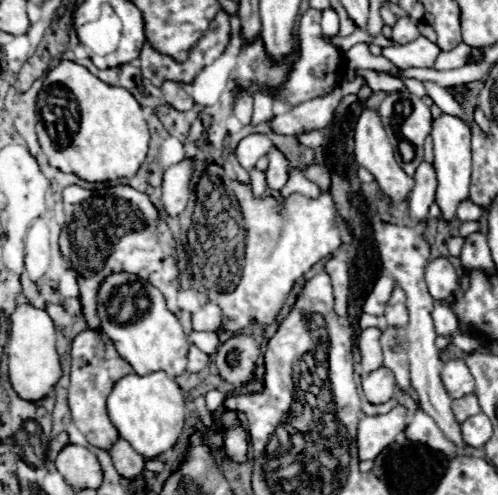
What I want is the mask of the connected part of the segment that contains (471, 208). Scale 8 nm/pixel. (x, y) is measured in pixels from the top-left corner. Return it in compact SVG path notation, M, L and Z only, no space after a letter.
M466 200L464 204L460 204L460 208L458 208L458 218L464 222L464 220L478 220L482 216L482 210L476 206L476 204L472 204L470 200Z

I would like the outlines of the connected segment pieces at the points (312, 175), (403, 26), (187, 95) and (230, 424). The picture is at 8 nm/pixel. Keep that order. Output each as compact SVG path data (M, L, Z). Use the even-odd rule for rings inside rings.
M314 164L314 166L308 166L304 168L308 180L316 182L320 188L328 188L330 190L330 180L328 180L328 170L322 166L322 164Z
M408 16L400 18L394 26L392 26L392 38L396 44L408 44L412 40L416 40L420 36L420 32L416 30L416 26L412 26L412 22L408 20Z
M172 82L162 84L162 94L164 94L166 104L170 104L172 108L176 108L180 112L186 112L194 106L190 84L172 84Z
M230 410L224 414L224 428L226 428L224 448L228 448L228 456L234 462L244 462L246 460L246 432L238 424L236 414Z

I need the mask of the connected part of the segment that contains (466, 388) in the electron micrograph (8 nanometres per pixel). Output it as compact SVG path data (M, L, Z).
M452 358L448 364L444 364L442 380L452 398L462 398L466 394L474 394L474 378L464 362L464 358Z

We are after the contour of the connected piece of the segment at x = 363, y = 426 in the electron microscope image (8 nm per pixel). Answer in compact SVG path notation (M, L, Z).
M396 406L384 416L364 416L358 424L358 458L374 460L406 428L406 408Z

